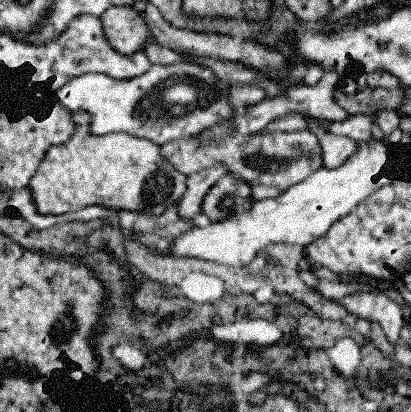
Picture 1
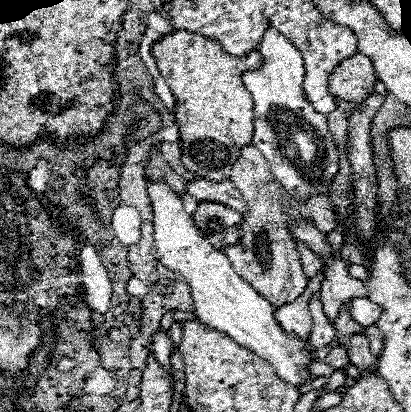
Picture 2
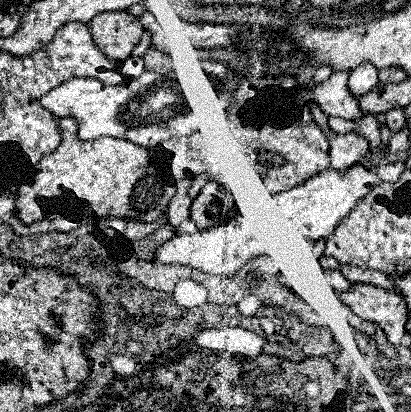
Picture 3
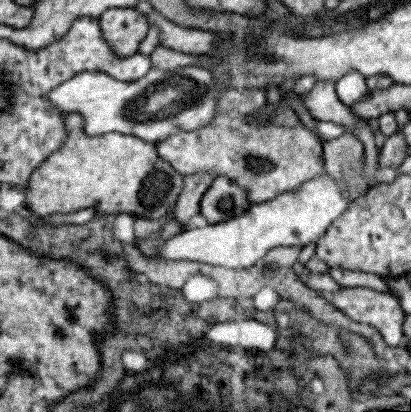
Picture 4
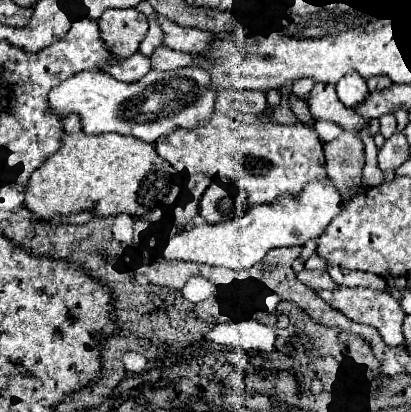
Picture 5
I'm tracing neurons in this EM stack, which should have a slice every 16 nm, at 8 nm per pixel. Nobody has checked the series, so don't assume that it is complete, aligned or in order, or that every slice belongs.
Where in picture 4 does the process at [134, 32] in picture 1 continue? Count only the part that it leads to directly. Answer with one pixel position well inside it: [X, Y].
[124, 29]

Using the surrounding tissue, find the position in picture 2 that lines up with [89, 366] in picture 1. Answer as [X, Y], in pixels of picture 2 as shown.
[19, 139]

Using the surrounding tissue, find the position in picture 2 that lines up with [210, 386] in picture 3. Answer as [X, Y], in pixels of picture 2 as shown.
[43, 270]

